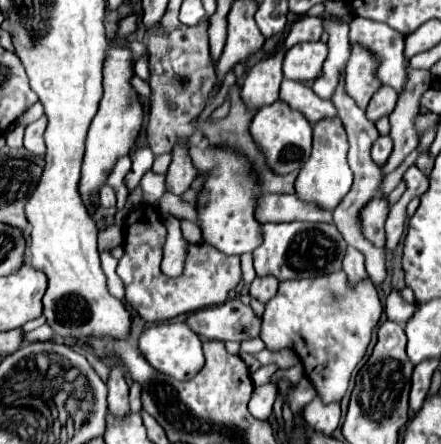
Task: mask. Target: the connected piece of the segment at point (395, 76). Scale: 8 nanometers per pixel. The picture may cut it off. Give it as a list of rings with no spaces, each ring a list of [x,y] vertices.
[[[355,17],[349,23],[349,41],[351,45],[363,45],[377,61],[377,77],[397,93],[403,93],[407,85],[403,33],[391,29],[387,23]]]

